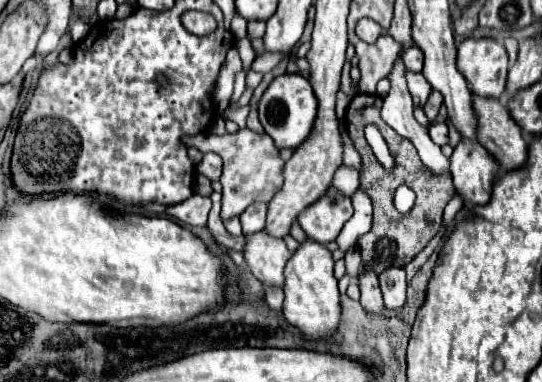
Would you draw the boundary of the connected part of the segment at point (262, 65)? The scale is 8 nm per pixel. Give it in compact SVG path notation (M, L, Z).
M270 53L270 55L264 55L264 57L256 57L254 63L252 63L252 71L264 75L264 73L272 71L272 67L274 67L280 59L282 59L282 55L278 55L278 53Z

